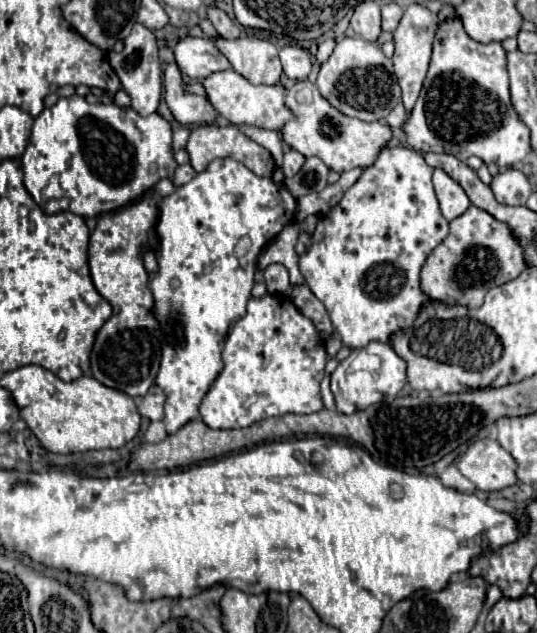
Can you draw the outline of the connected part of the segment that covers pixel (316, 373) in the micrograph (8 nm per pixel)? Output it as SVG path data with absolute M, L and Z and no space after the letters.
M263 295L259 299L249 299L247 313L229 329L223 347L225 369L219 373L211 389L201 401L201 419L211 429L235 429L249 427L261 419L277 417L285 413L315 413L323 407L319 395L319 383L325 375L325 343L319 337L313 321L305 317L287 297Z

